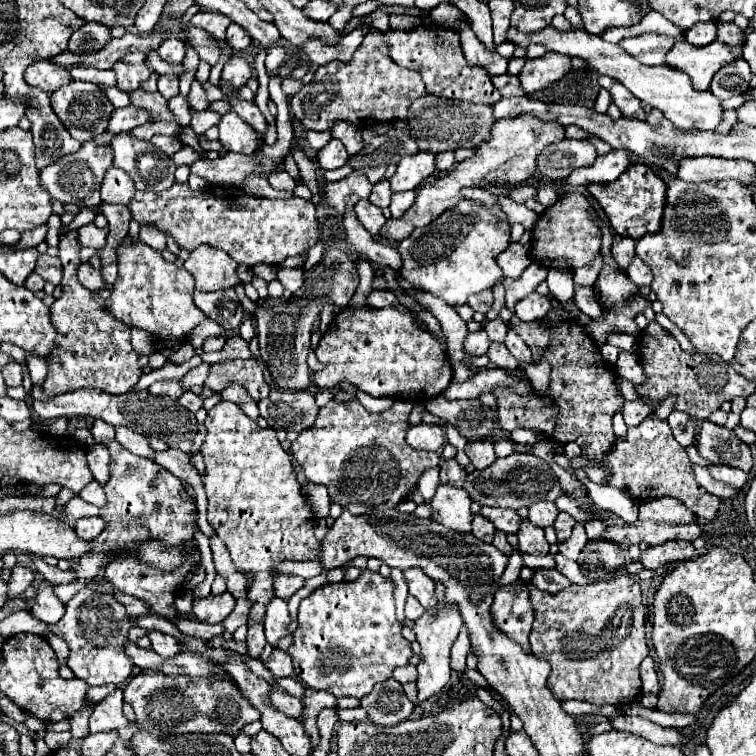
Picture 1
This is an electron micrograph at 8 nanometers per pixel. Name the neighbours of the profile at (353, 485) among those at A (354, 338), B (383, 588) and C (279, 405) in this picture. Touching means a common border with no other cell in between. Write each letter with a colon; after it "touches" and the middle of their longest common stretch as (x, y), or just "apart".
A: touches (405, 399)
B: apart
C: touches (315, 423)

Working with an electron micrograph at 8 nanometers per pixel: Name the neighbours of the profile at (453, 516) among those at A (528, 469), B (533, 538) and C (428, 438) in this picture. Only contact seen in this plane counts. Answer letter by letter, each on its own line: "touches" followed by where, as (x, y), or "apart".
A: touches (468, 493)
B: apart
C: apart

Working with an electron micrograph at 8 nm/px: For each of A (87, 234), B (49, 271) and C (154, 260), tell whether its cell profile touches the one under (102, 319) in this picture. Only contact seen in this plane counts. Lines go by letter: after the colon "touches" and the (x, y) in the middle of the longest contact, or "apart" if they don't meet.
A: touches (77, 238)
B: touches (62, 268)
C: touches (117, 318)

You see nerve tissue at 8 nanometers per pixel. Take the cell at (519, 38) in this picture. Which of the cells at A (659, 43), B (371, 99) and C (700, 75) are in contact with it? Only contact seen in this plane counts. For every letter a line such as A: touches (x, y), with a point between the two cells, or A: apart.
A: touches (637, 58)
B: apart
C: touches (688, 77)

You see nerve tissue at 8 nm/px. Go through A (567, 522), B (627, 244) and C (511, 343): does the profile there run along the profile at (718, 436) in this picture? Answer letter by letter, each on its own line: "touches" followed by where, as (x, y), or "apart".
A: apart
B: apart
C: apart

